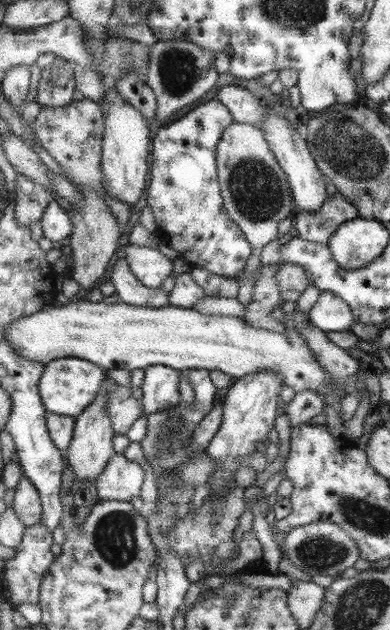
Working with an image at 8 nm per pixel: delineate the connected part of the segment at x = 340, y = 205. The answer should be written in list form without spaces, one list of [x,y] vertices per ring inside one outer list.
[[[341,192],[327,196],[327,202],[317,212],[297,211],[294,215],[294,226],[298,236],[319,244],[329,244],[338,228],[349,220],[359,217],[359,208],[351,204]]]

